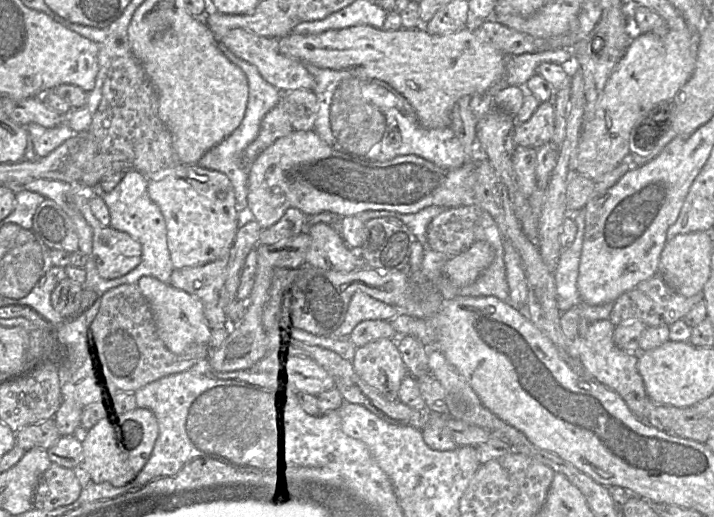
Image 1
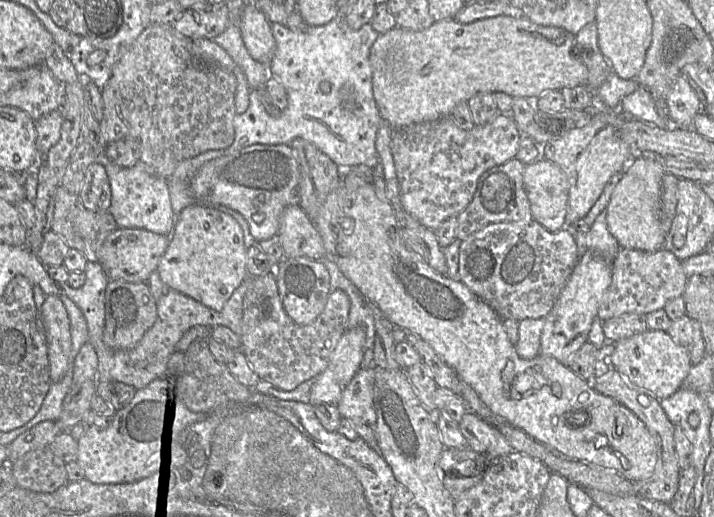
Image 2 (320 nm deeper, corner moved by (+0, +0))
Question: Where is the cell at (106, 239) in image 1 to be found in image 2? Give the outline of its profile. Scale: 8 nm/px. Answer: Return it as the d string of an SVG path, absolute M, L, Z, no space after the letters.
M117 228L110 233L98 251L101 264L109 280L123 280L129 283L147 283L152 272L168 248L170 236L159 235L145 229Z

